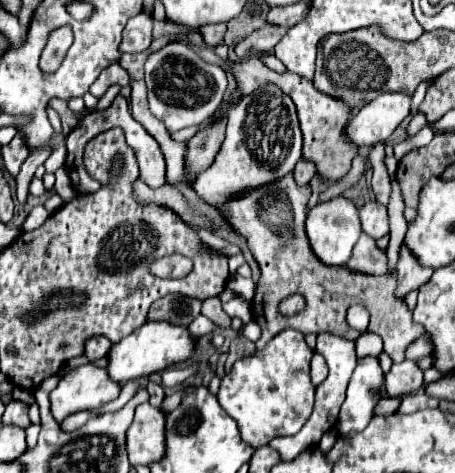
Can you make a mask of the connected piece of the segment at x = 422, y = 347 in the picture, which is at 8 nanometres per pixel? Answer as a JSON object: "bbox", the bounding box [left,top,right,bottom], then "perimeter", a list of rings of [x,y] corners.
{"bbox":[406,335,432,360],"perimeter":[[[424,335],[419,337],[416,341],[409,345],[406,350],[406,359],[416,360],[420,356],[429,355],[432,350],[431,345],[425,341]]]}

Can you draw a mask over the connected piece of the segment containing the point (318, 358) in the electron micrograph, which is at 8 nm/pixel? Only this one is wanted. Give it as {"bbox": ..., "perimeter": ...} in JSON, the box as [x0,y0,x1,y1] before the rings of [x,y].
{"bbox":[310,352,328,386],"perimeter":[[[314,352],[310,363],[310,375],[312,383],[318,386],[328,375],[328,367],[325,359],[317,352]]]}

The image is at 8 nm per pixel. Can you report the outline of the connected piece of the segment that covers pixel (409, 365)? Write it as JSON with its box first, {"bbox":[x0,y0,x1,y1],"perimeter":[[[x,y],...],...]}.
{"bbox":[386,361,424,397],"perimeter":[[[414,361],[394,363],[386,373],[386,391],[390,397],[404,397],[416,393],[424,385],[424,375]]]}

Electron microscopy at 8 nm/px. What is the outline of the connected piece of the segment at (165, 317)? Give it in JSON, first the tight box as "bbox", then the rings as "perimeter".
{"bbox":[146,293,202,327],"perimeter":[[[172,293],[152,303],[146,319],[148,321],[168,321],[174,325],[188,327],[200,315],[200,307],[202,307],[202,301]]]}

